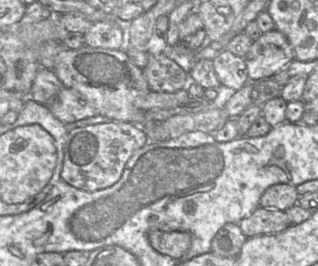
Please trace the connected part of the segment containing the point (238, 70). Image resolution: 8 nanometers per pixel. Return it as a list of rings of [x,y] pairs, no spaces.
[[[224,49],[215,56],[212,62],[224,92],[238,91],[249,82],[246,63],[243,58]]]

